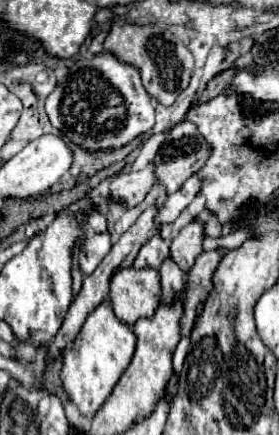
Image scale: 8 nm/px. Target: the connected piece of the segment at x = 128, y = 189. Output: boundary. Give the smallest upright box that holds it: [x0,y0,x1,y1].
[109,163,157,209]

